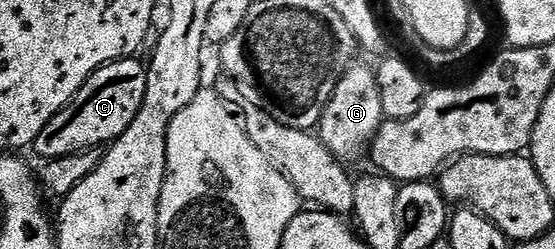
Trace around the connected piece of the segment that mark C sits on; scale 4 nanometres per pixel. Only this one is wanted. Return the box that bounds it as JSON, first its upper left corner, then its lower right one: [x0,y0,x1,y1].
[31,58,147,161]

